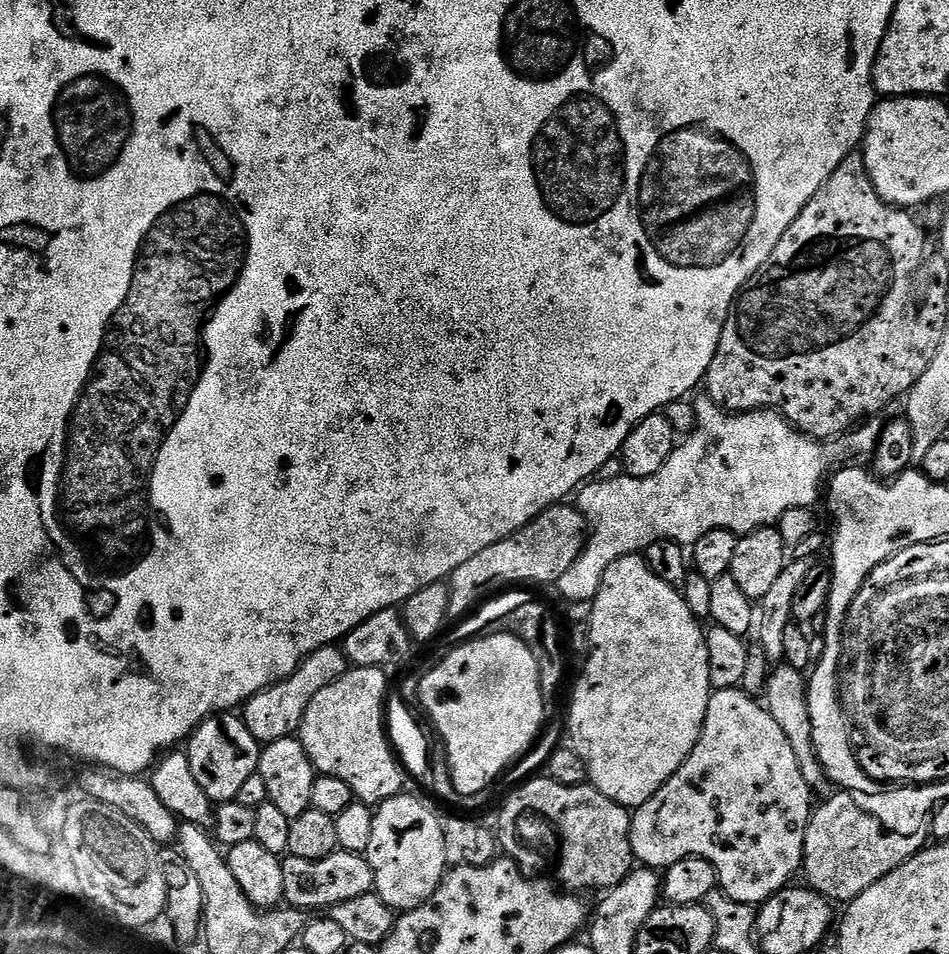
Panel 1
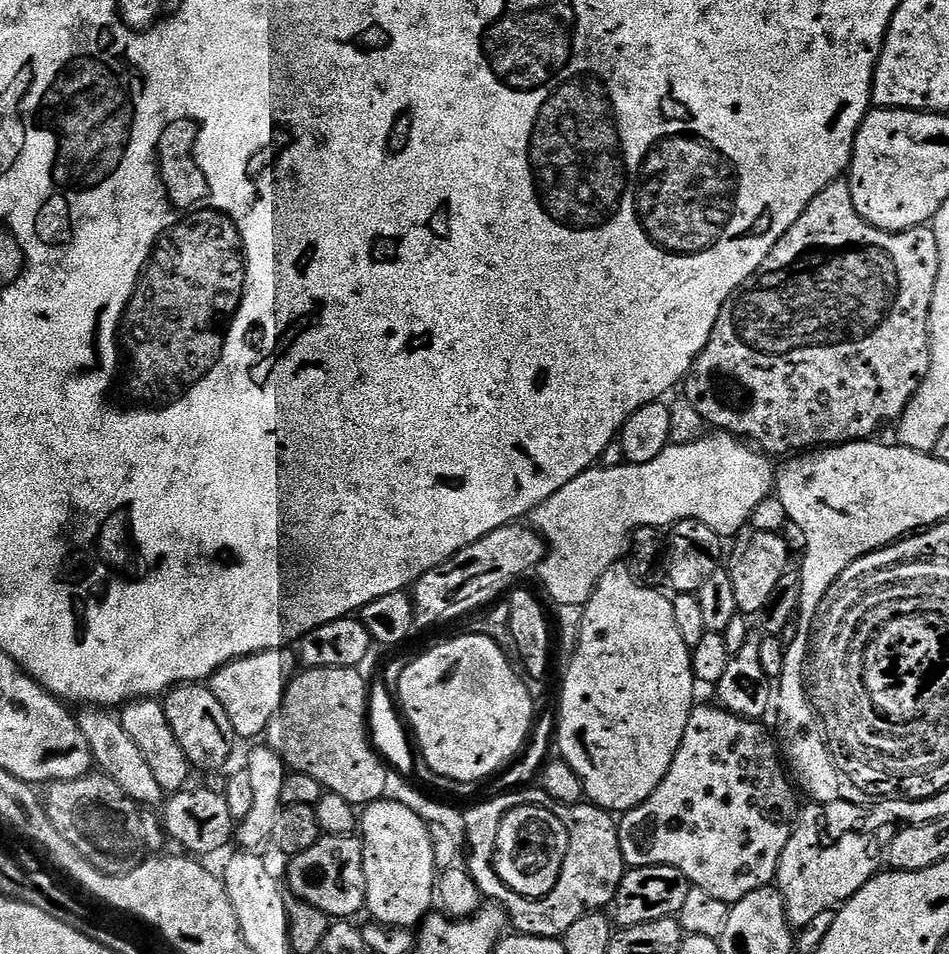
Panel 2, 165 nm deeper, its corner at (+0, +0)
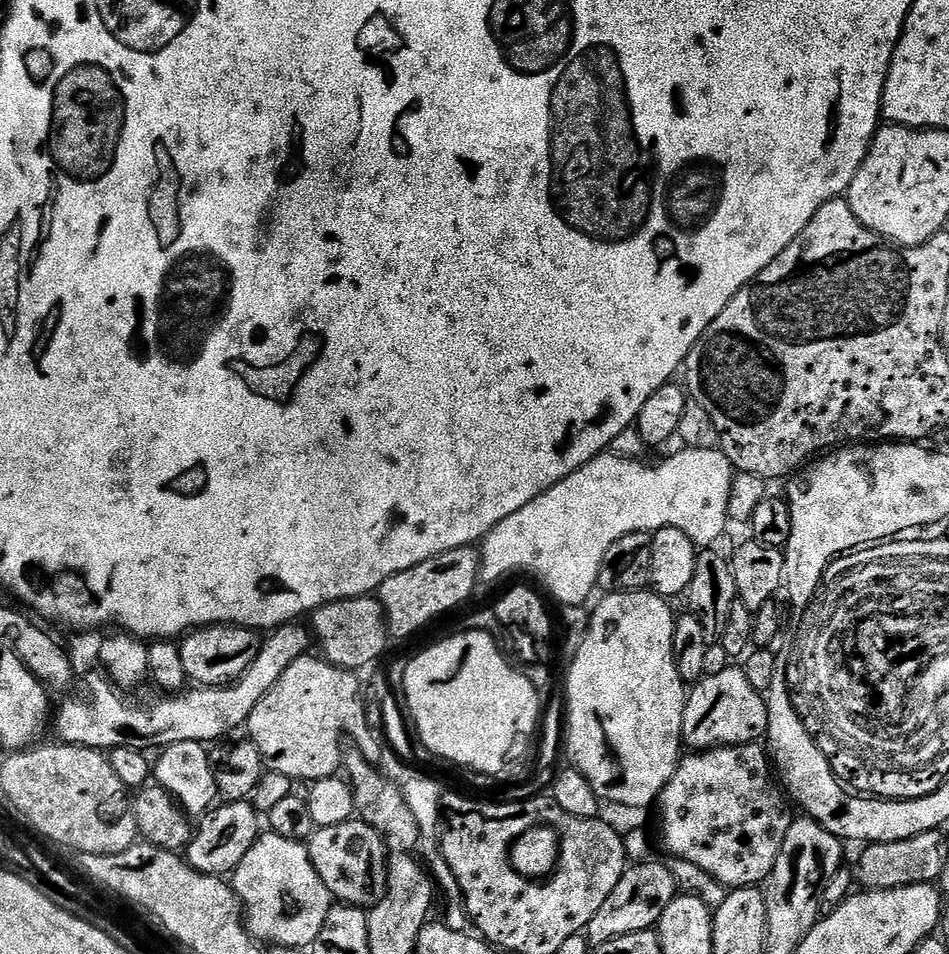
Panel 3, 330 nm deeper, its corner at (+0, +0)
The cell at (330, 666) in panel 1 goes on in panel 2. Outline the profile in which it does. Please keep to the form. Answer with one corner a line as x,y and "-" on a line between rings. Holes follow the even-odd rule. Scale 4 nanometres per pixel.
295,651
256,652
222,666
210,678
214,698
218,698
226,714
230,714
230,722
241,741
252,740
255,736
263,737
267,733
268,725
279,715
280,708
284,705
284,696
294,679
296,666
298,668

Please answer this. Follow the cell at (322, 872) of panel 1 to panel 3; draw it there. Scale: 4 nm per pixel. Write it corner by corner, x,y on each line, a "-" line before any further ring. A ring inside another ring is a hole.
353,818
338,822
338,826
317,828
306,843
308,857
310,862
314,862
314,870
318,870
318,878
326,882
326,890
330,890
339,903
368,910
384,896
390,848
387,848
388,844
380,831
364,819

